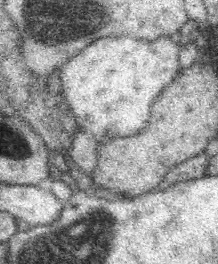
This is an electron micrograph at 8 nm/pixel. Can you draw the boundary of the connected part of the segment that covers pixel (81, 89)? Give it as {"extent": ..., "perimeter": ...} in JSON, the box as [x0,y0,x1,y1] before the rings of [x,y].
{"extent":[60,34,179,142],"perimeter":[[[139,34],[99,38],[62,66],[60,84],[79,128],[101,142],[137,135],[147,127],[153,101],[177,78],[178,64],[179,48],[169,36],[153,40],[139,38]]]}

